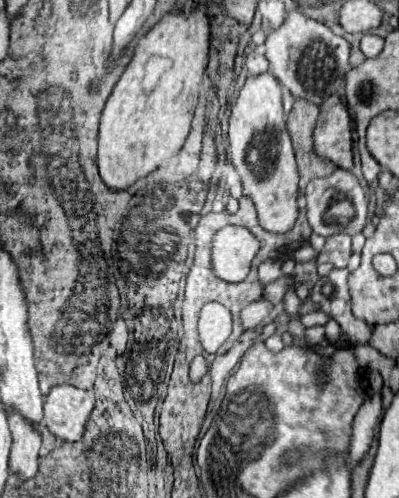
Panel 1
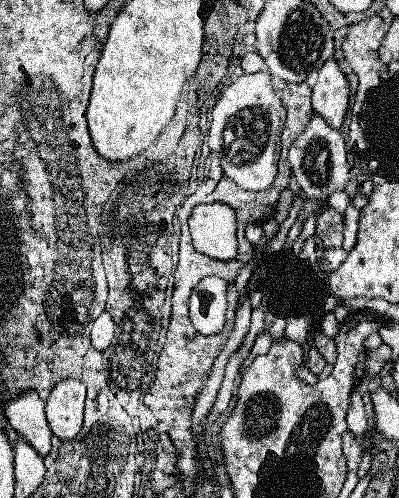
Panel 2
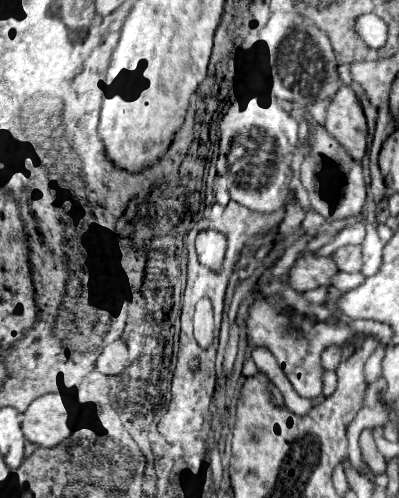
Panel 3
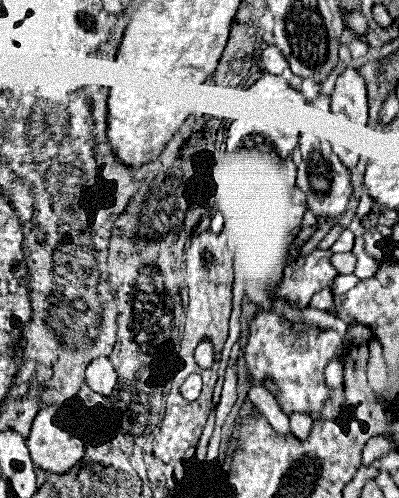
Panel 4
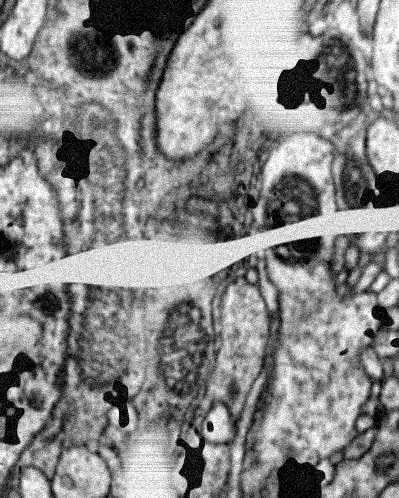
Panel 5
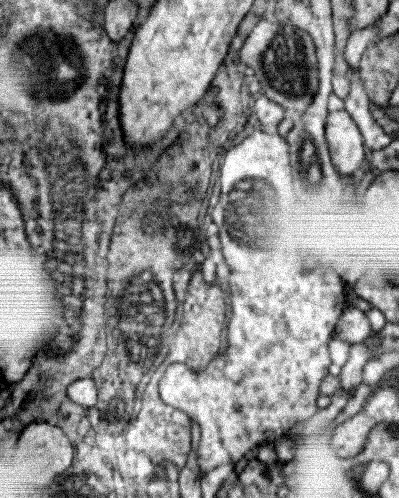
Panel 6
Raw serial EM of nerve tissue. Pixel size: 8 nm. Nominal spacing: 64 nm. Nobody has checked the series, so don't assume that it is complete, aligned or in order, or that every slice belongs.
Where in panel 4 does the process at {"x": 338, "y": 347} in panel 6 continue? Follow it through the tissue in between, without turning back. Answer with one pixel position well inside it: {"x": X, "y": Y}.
{"x": 325, "y": 300}

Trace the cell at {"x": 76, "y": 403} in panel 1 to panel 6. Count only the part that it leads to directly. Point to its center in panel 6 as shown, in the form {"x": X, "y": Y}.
{"x": 43, "y": 452}

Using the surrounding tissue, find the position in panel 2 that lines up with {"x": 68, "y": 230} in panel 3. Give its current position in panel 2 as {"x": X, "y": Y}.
{"x": 60, "y": 211}

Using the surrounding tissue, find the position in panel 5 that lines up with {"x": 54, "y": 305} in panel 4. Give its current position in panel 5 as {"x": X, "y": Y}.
{"x": 85, "y": 348}

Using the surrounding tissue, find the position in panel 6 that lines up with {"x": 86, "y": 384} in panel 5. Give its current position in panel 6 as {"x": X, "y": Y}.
{"x": 46, "y": 359}

